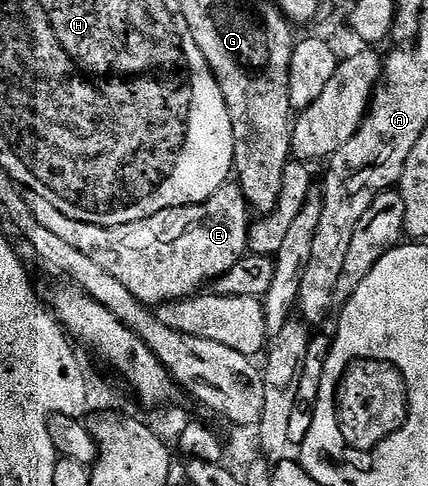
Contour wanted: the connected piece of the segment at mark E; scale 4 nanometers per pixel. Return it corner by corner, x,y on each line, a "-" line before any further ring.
235,182
223,184
210,199
200,204
162,210
136,224
123,224
117,228
78,222
46,202
42,194
25,191
23,195
42,226
102,266
107,274
122,282
134,298
147,306
197,295
203,284
211,285
249,251
250,209
240,185

